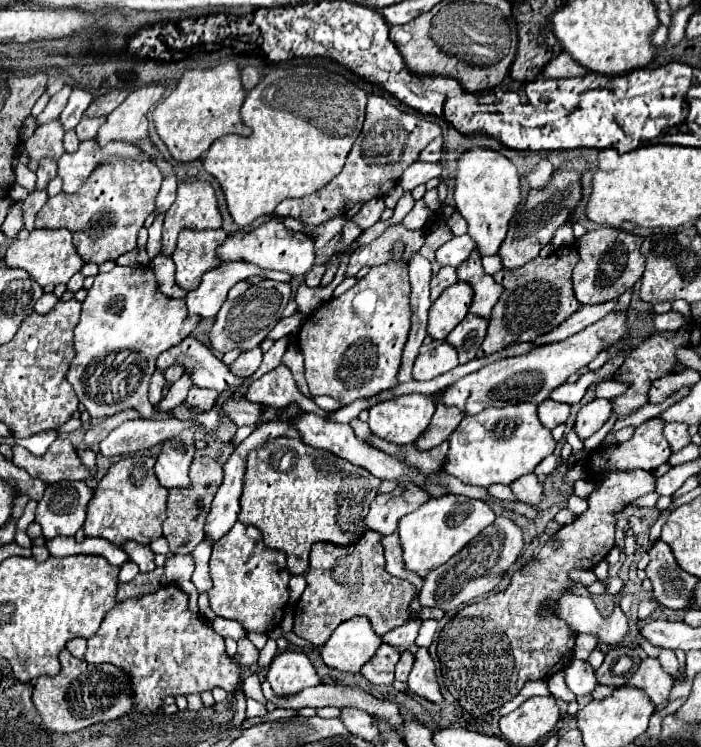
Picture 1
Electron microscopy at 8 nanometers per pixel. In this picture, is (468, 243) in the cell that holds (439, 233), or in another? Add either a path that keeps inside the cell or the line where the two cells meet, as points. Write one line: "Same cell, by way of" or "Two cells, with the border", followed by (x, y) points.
Two cells, with the border (442, 267), (436, 262), (436, 250), (455, 236)

